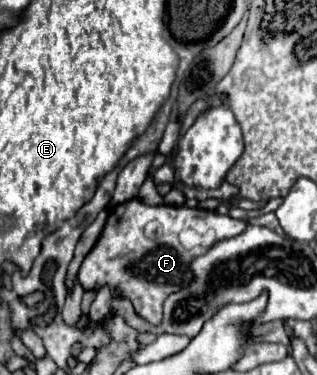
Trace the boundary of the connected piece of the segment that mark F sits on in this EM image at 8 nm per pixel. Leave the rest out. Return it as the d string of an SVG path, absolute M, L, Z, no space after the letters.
M133 198L109 212L99 240L79 268L79 284L83 286L83 290L101 290L107 284L115 294L131 300L135 312L141 318L159 326L163 316L163 302L169 294L179 292L181 288L187 288L191 284L193 272L189 270L189 264L197 256L205 254L205 248L185 250L181 246L179 232L185 228L213 228L219 240L227 240L241 234L245 230L245 222L217 214L213 210L169 204L149 206L139 198Z

